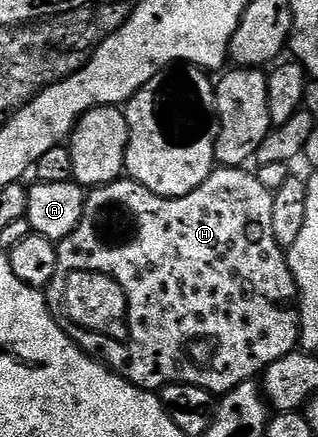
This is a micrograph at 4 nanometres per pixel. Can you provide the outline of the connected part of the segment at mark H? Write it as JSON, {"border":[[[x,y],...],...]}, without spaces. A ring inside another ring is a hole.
{"border":[[[216,167],[189,195],[184,197],[158,197],[143,184],[130,177],[122,178],[111,184],[94,186],[88,193],[82,211],[81,223],[63,241],[56,244],[58,251],[57,271],[45,290],[47,305],[53,319],[69,335],[88,357],[102,361],[108,369],[121,374],[129,383],[139,389],[162,390],[165,385],[196,385],[213,395],[222,395],[233,391],[241,383],[255,381],[269,367],[285,355],[296,352],[300,344],[299,335],[299,288],[291,274],[287,254],[273,239],[273,192],[259,182],[254,172],[247,167]],[[83,273],[100,273],[103,277],[115,281],[115,285],[95,285],[88,293],[75,289],[67,293],[74,285],[83,281]]]}

